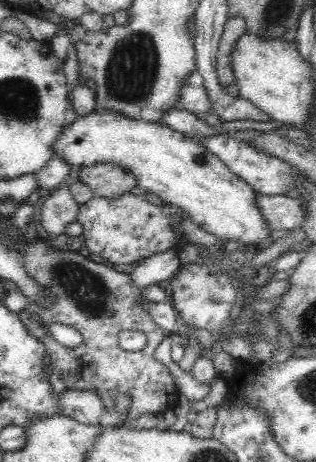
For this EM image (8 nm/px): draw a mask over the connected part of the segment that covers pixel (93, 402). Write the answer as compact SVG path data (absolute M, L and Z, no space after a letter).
M66 389L58 396L60 413L83 424L97 425L103 401L95 390Z

